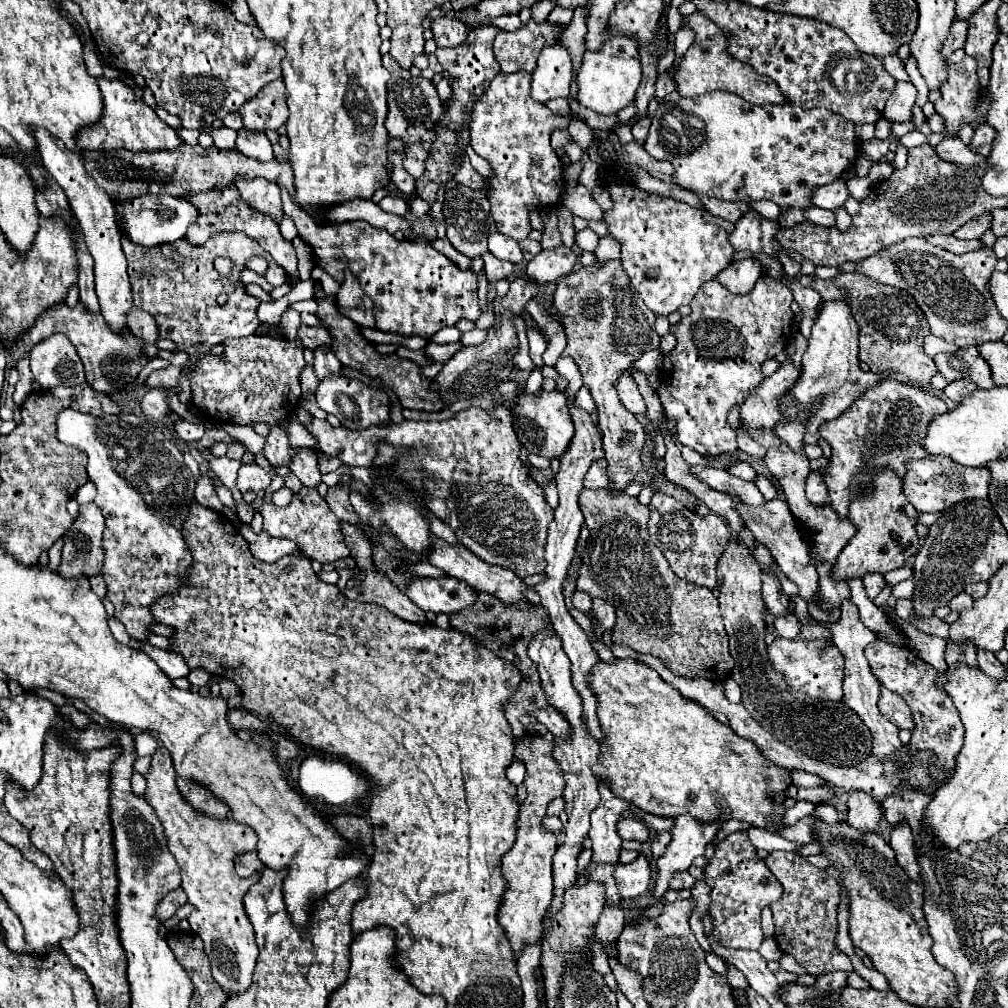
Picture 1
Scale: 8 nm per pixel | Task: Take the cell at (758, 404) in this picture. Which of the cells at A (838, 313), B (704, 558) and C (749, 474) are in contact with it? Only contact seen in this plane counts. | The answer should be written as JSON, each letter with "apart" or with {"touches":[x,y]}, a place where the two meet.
{"A":{"touches":[797,378]},"B":"apart","C":"apart"}

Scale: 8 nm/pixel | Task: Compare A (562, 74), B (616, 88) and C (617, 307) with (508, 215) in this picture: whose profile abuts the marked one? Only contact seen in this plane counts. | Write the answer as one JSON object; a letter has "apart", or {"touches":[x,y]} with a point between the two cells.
{"A":{"touches":[531,94]},"B":"apart","C":"apart"}

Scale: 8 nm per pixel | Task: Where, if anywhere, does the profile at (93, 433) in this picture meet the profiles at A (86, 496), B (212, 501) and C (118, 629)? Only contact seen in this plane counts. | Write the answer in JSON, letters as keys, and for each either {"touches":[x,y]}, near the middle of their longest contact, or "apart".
{"A":{"touches":[95,487]},"B":{"touches":[193,492]},"C":{"touches":[123,625]}}

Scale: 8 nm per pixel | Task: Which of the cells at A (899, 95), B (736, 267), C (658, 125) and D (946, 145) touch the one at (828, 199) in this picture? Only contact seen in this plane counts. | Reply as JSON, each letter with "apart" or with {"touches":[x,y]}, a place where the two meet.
{"A":"apart","B":"apart","C":{"touches":[820,186]},"D":"apart"}

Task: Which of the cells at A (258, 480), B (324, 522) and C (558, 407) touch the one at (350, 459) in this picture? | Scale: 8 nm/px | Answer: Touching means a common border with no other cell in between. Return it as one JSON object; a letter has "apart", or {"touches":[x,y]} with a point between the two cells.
{"A":"apart","B":"apart","C":{"touches":[512,422]}}

